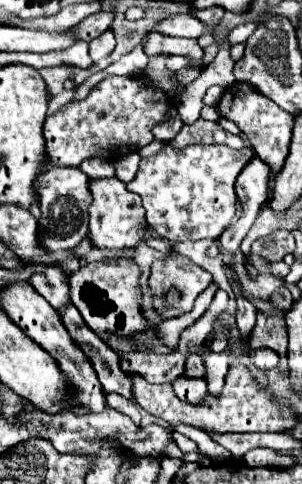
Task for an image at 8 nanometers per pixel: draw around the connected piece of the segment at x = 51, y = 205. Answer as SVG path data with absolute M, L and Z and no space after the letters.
M51 167L37 175L35 189L39 195L41 219L39 227L39 243L47 251L73 249L77 247L89 233L89 177L79 167Z

